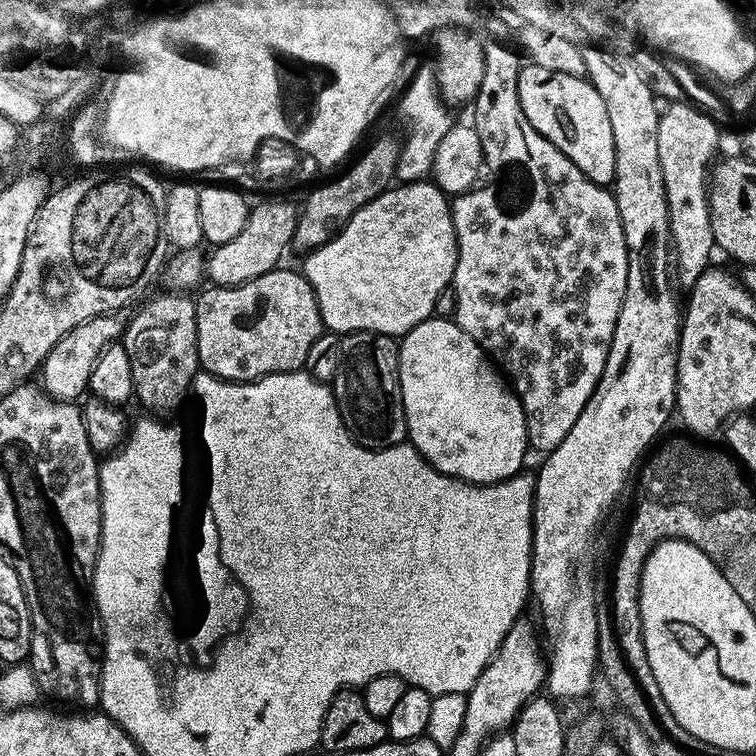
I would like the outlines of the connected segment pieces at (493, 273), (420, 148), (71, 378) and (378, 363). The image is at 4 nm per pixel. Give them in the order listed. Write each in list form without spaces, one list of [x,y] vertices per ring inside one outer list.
[[[490,40],[485,43],[482,81],[476,95],[473,96],[474,110],[470,117],[470,123],[478,134],[479,144],[483,150],[484,181],[469,191],[459,193],[451,201],[452,221],[456,231],[456,269],[452,275],[450,287],[456,294],[454,313],[456,324],[466,334],[470,334],[474,342],[480,344],[485,353],[498,365],[499,371],[510,381],[510,387],[516,393],[522,410],[526,414],[526,434],[529,445],[535,451],[537,448],[540,454],[547,454],[553,452],[558,442],[566,438],[566,434],[570,434],[570,426],[578,422],[578,414],[582,414],[582,406],[586,406],[590,394],[594,394],[594,386],[598,386],[598,378],[602,378],[602,370],[606,366],[606,354],[614,338],[614,326],[618,322],[618,310],[622,306],[622,298],[626,290],[628,247],[615,195],[605,185],[596,184],[590,178],[586,178],[586,174],[582,174],[578,166],[574,166],[556,146],[530,126],[525,112],[521,110],[518,98],[517,82],[521,67],[522,60],[518,52],[514,53],[502,42]]]
[[[431,65],[422,67],[400,100],[400,116],[407,128],[407,134],[404,142],[401,141],[396,159],[394,176],[397,181],[415,183],[429,175],[434,150],[454,123],[450,112],[451,109],[440,99],[435,87],[435,69]]]
[[[112,314],[94,316],[74,326],[65,336],[58,338],[58,342],[54,342],[51,350],[44,355],[38,365],[40,371],[38,384],[53,400],[76,402],[81,399],[80,394],[83,395],[87,389],[90,370],[101,349],[121,335],[122,328],[119,323],[116,325],[116,318]]]
[[[350,332],[339,337],[336,373],[330,387],[348,433],[364,448],[389,448],[405,443],[408,427],[400,401],[400,378],[396,374],[398,344],[377,332]]]

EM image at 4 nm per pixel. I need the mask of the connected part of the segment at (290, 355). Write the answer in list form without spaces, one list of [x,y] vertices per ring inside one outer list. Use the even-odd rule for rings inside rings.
[[[277,266],[272,269],[271,272],[267,272],[266,274],[262,274],[258,278],[250,278],[246,282],[242,282],[241,284],[236,284],[232,288],[218,288],[215,286],[208,286],[208,289],[205,290],[204,293],[201,294],[200,297],[195,297],[194,303],[196,305],[196,358],[199,364],[199,367],[203,369],[207,375],[210,376],[218,376],[222,380],[231,380],[233,382],[247,382],[249,380],[258,380],[261,376],[270,373],[270,372],[294,372],[305,367],[304,363],[308,360],[308,351],[312,348],[312,343],[315,342],[316,339],[319,338],[320,332],[323,333],[325,331],[325,327],[323,322],[320,320],[320,311],[316,308],[316,296],[312,292],[312,287],[308,284],[308,279],[304,275],[302,275],[299,271],[291,272],[290,269],[284,268],[285,266]]]

